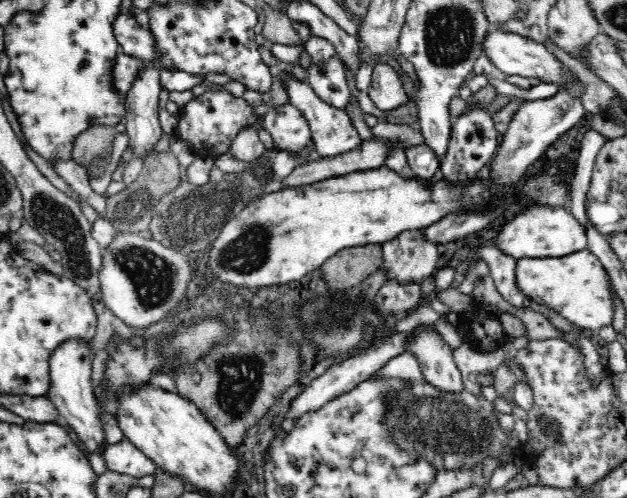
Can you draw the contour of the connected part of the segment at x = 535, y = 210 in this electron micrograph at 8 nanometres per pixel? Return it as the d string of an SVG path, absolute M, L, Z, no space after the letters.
M525 207L520 213L507 217L497 235L496 246L517 261L524 258L554 258L587 249L587 233L572 213L560 207Z

